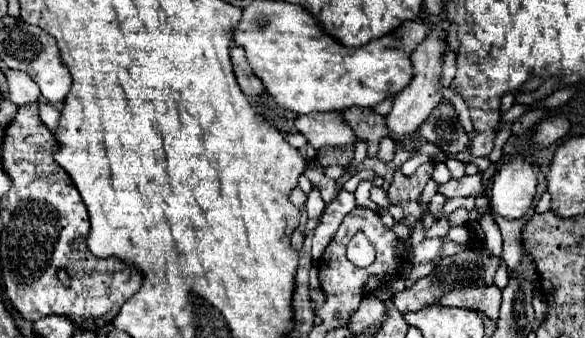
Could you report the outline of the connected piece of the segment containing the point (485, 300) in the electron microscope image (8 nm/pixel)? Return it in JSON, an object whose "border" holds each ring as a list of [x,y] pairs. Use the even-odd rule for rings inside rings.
{"border":[[[480,286],[480,288],[462,288],[448,292],[448,296],[442,296],[436,304],[440,306],[456,306],[456,308],[470,308],[476,312],[482,312],[490,320],[498,320],[500,316],[500,300],[502,292],[492,286]]]}

